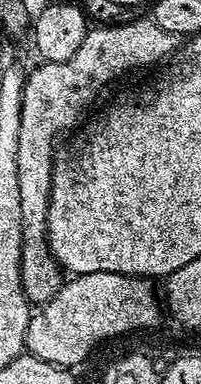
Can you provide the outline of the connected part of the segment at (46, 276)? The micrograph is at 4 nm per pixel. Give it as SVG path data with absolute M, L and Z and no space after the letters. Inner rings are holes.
M146 16L146 18L136 19L135 22L126 22L123 26L102 26L99 30L87 29L84 44L80 44L80 48L76 48L76 52L68 56L68 60L43 61L30 70L23 86L18 148L21 215L23 217L23 254L20 256L20 276L23 280L23 290L30 304L41 304L49 300L64 281L64 271L54 259L54 253L50 251L50 241L46 239L46 217L52 192L52 172L56 153L54 141L58 137L61 139L69 135L79 125L83 117L81 114L93 104L94 97L109 82L116 81L121 74L126 74L129 70L138 70L141 66L150 66L153 62L160 61L161 63L169 59L179 49L179 46L179 35L164 32L164 28L160 28L160 24L156 24L153 17Z

